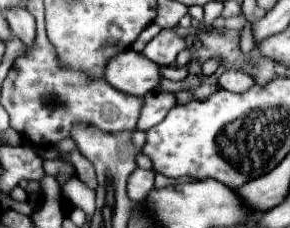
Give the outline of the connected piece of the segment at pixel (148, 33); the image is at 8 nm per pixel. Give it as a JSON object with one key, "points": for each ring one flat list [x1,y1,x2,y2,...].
{"points":[[151,23,149,27,145,27,145,29,143,29,143,33,137,37,137,41,131,45,131,49,135,49,135,51,139,51,139,53,141,53,141,51,143,51,143,47,145,47,145,45,147,45,147,43,149,43,149,41,159,33,159,31,161,31,161,29,159,29,159,25]]}

